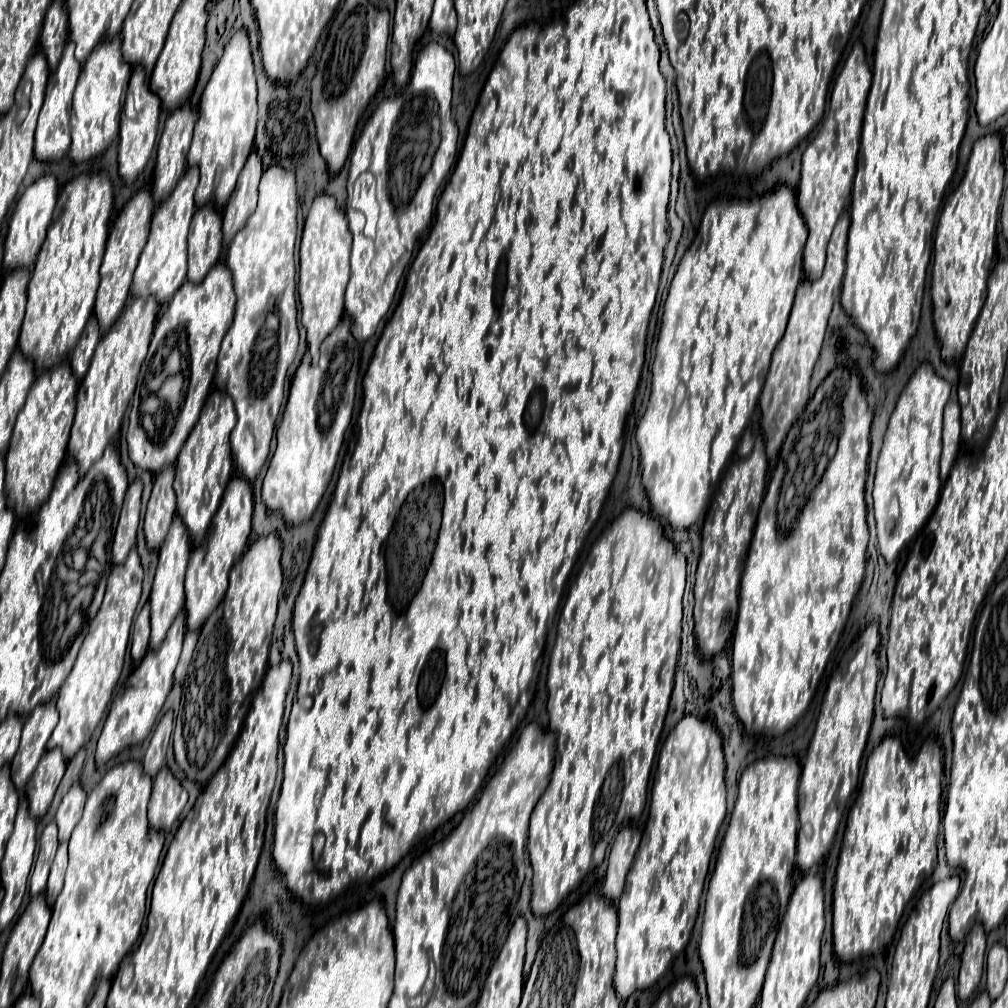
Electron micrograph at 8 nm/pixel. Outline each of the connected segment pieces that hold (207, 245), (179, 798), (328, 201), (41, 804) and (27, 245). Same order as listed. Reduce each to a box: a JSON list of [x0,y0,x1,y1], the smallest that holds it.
[[188,204,222,284],[148,768,188,830],[298,194,352,364],[26,748,66,818],[4,176,58,270]]

